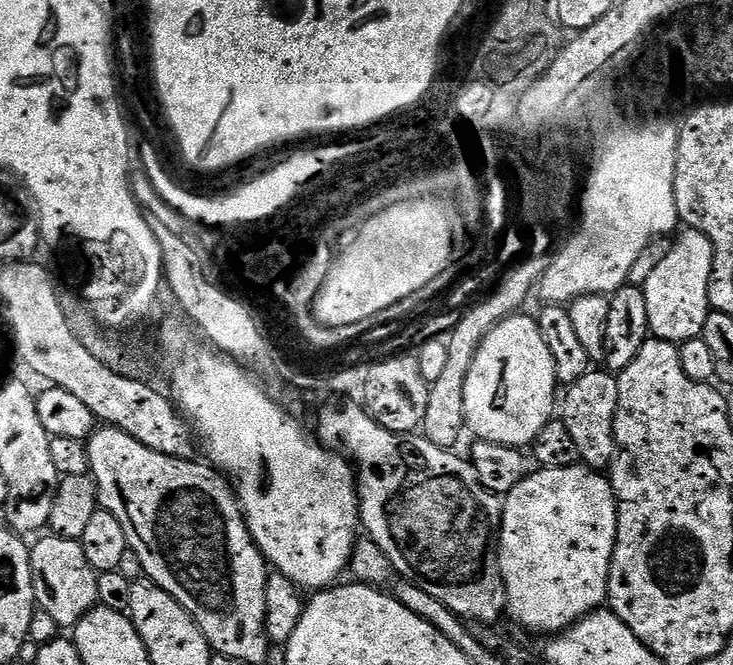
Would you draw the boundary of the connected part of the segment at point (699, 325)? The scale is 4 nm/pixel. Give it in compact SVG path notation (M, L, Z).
M688 228L672 240L672 249L642 285L648 314L648 327L657 340L669 340L677 346L685 340L703 337L710 311L708 291L716 261L716 248L705 232Z

